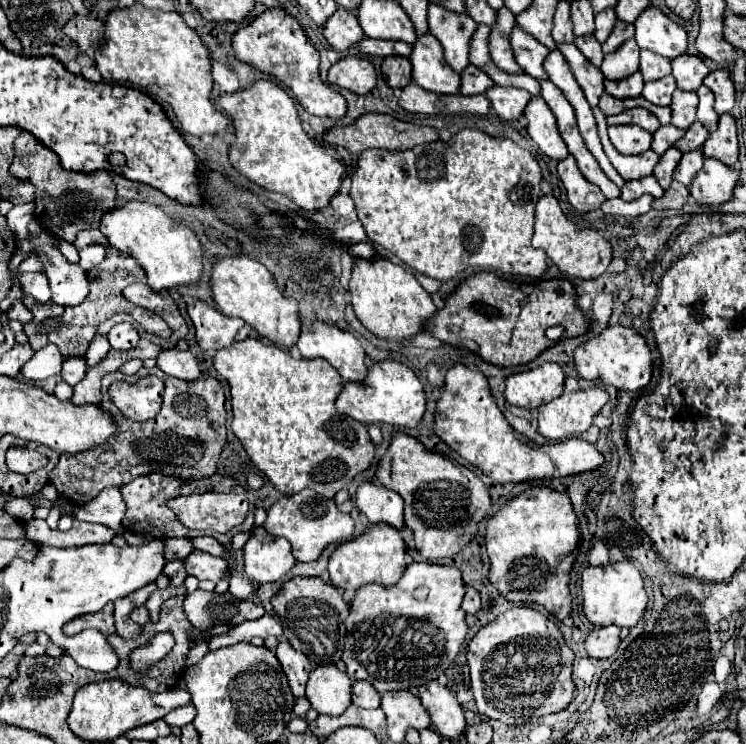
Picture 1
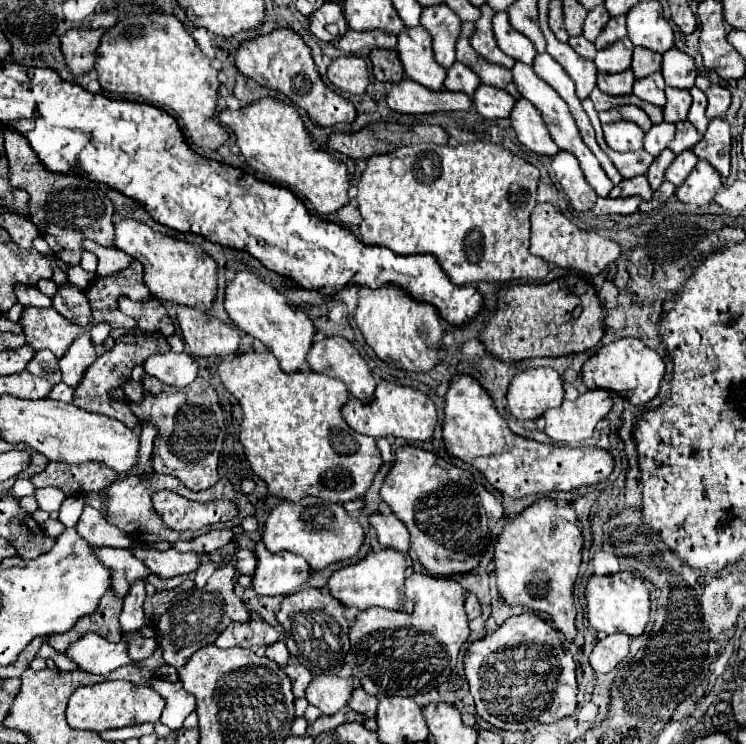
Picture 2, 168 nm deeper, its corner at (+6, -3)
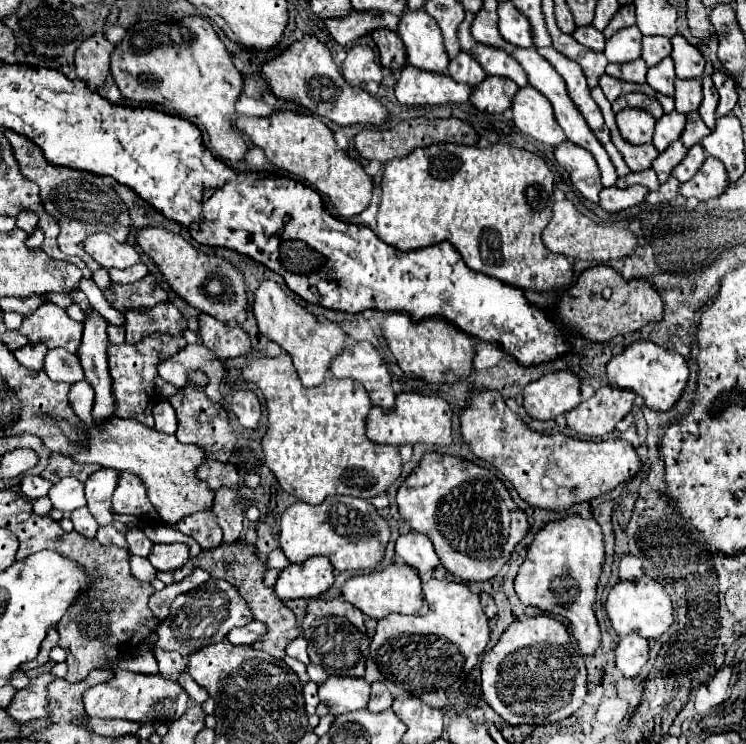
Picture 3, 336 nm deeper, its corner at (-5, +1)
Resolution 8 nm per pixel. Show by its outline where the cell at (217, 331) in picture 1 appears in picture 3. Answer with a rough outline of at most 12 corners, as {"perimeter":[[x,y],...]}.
{"perimeter":[[199,316],[199,336],[217,358],[251,352],[247,332]]}

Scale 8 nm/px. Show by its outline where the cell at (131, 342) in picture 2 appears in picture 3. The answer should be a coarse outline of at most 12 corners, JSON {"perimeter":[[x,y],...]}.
{"perimeter":[[149,334],[109,346],[119,418],[153,426],[155,366],[185,346]]}

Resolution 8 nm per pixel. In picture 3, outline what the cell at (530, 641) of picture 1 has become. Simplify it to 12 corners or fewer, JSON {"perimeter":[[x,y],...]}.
{"perimeter":[[547,614],[483,656],[487,704],[511,726],[565,720],[583,656]]}

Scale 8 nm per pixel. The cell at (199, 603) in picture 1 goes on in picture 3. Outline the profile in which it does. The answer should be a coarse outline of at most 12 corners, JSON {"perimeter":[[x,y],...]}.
{"perimeter":[[225,580],[181,594],[155,646],[189,656],[253,620]]}

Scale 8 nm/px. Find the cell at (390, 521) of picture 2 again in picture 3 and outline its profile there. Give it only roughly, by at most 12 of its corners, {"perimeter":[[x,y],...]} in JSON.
{"perimeter":[[413,530],[395,544],[397,558],[419,576],[433,572],[439,558],[433,542]]}

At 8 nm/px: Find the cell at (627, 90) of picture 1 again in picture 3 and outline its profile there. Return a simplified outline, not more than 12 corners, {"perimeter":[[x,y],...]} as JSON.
{"perimeter":[[637,58],[609,64],[607,74],[625,82],[645,82],[647,64]]}

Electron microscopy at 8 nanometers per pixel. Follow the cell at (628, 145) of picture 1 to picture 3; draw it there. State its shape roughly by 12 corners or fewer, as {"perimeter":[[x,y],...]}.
{"perimeter":[[627,108],[617,126],[627,142],[649,144],[655,118]]}

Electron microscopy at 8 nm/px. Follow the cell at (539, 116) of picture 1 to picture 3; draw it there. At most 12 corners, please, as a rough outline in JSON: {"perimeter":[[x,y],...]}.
{"perimeter":[[533,86],[513,96],[513,124],[557,146],[565,140],[551,102]]}

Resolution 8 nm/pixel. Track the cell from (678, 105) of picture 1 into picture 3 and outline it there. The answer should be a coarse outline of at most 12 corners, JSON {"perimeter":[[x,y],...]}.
{"perimeter":[[675,80],[675,110],[701,106],[701,80]]}

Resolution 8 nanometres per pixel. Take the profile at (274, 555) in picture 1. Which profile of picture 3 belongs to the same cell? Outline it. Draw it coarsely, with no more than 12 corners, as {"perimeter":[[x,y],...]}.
{"perimeter":[[323,556],[285,568],[281,600],[319,598],[335,582]]}

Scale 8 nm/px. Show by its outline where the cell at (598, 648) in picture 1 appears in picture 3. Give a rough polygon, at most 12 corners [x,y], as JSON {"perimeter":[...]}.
{"perimeter":[[625,636],[615,662],[625,678],[639,676],[647,660],[647,640]]}

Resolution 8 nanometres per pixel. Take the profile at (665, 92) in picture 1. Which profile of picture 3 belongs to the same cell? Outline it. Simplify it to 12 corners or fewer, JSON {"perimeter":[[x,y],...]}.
{"perimeter":[[663,58],[649,68],[647,84],[661,94],[673,96],[673,60]]}

